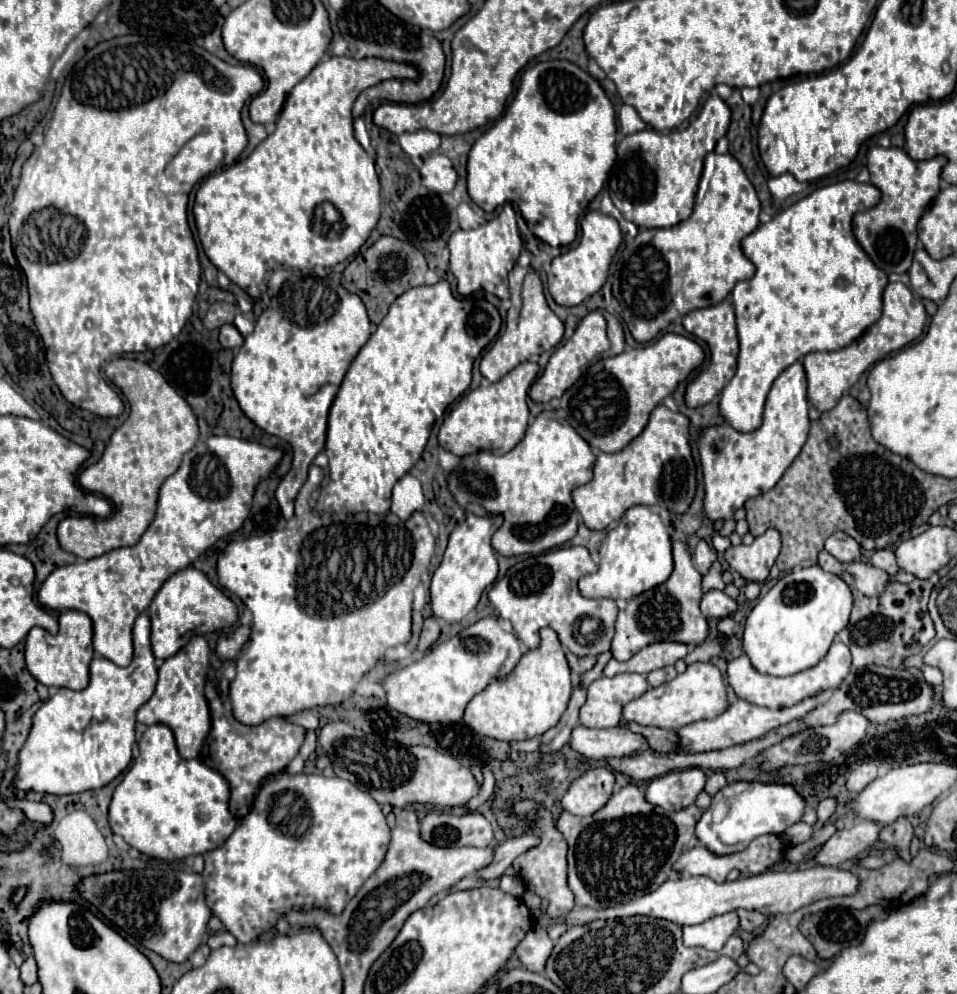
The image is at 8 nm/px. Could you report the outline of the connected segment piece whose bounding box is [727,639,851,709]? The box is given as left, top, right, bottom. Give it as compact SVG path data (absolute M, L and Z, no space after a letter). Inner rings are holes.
M839 639L833 641L829 653L811 669L807 671L801 671L797 675L789 675L789 677L773 677L773 675L763 675L759 673L747 655L741 655L737 659L733 659L729 663L729 671L727 671L727 677L729 677L729 683L735 691L737 697L749 701L749 703L755 703L755 705L761 705L761 707L769 707L769 709L781 709L781 707L791 707L791 705L797 705L801 703L803 699L809 699L809 697L815 697L823 691L833 691L837 689L845 677L849 675L849 669L851 669L851 655L849 655L849 647L845 647L845 643L841 643Z

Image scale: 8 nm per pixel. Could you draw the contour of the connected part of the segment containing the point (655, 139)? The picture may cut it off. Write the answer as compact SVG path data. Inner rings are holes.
M709 97L697 119L693 119L685 129L659 133L645 129L625 137L617 145L617 161L611 169L609 195L613 205L621 211L625 221L647 229L669 229L685 221L695 203L695 193L699 177L703 171L703 159L729 129L731 111L723 99Z

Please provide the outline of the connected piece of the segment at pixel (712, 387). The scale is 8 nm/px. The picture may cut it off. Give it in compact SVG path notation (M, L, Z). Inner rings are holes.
M721 301L719 305L705 307L705 309L695 309L683 317L683 327L695 335L697 339L705 341L711 353L711 361L707 369L703 369L685 389L685 405L687 407L703 407L711 403L723 387L731 381L737 369L737 353L739 353L739 341L737 341L737 329L735 329L735 313L733 305L729 301Z

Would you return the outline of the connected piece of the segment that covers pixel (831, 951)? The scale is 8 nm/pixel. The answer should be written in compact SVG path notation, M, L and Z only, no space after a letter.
M879 905L861 909L861 911L857 911L857 909L847 909L847 907L835 907L835 909L825 909L825 911L807 915L807 917L801 921L799 929L801 929L801 933L811 941L811 945L815 947L815 951L817 951L819 957L831 959L831 957L835 957L841 949L861 943L863 933L865 933L865 927L869 925L869 921L873 921L873 919L885 919L885 917L887 917L887 913L885 913L885 909L879 907Z

